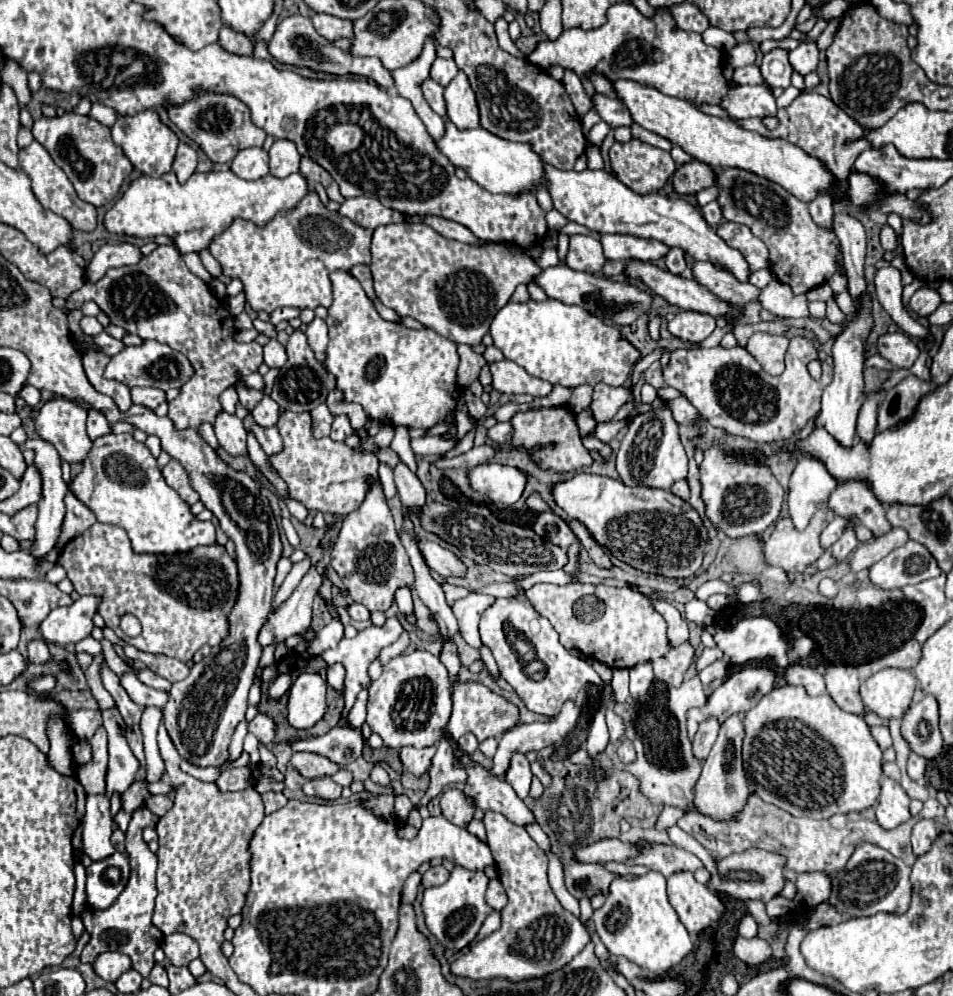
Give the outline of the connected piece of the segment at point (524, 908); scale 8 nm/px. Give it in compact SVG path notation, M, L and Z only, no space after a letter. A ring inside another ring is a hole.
M486 812L486 842L492 850L498 878L508 894L508 904L500 910L502 928L472 946L472 950L450 964L454 976L470 980L532 980L566 966L590 942L584 924L566 912L554 898L548 884L548 860L530 834L506 820L498 812Z

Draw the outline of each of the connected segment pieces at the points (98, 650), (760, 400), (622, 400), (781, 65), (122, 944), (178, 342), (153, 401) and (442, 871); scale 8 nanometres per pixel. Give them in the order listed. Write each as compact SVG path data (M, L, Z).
M88 636L88 638L84 638L82 642L76 644L76 652L88 652L90 656L102 656L102 646L100 646L98 640Z
M792 338L788 352L786 352L786 370L780 376L770 376L764 370L760 370L760 364L750 356L748 350L736 346L736 348L678 348L670 352L670 362L662 366L662 376L664 382L672 388L676 388L680 394L684 394L690 404L712 424L718 428L728 430L730 434L744 436L752 442L776 442L776 440L788 440L796 432L800 432L806 422L818 414L820 410L820 396L822 390L830 384L832 380L832 366L822 362L823 374L820 380L814 380L806 364L810 360L818 358L816 348L810 338Z
M596 384L592 392L592 414L596 422L608 422L616 416L616 412L624 406L634 402L632 388L614 388L608 384Z
M772 50L768 54L764 54L762 60L762 74L766 78L766 82L772 88L788 88L790 86L790 74L792 74L792 66L788 62L788 52L784 50Z
M146 806L136 810L130 820L130 828L126 830L126 854L130 858L130 878L118 900L106 910L86 908L82 912L84 928L90 934L90 942L82 952L82 962L92 964L98 954L104 950L116 950L126 954L132 960L132 968L148 978L154 966L154 950L160 946L164 934L152 924L152 910L156 898L156 854L150 852L148 844L142 838L142 830L148 826L156 826L158 816L152 814Z
M158 246L134 266L110 268L98 282L84 284L76 294L78 308L86 300L94 300L100 310L110 316L112 324L144 340L168 344L190 360L194 376L180 388L180 396L170 402L168 412L168 418L180 430L214 422L216 414L222 410L218 396L234 386L236 372L244 376L252 374L264 362L260 344L240 344L234 340L236 330L232 314L210 292L208 284L188 270L174 246Z
M132 388L132 402L154 410L158 404L166 402L166 392L160 388Z
M432 866L424 876L422 876L422 886L430 888L430 886L440 886L446 882L446 868L444 866Z

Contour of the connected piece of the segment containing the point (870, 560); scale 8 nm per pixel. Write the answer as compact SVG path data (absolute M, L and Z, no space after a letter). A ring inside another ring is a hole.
M892 528L890 532L882 534L874 542L860 544L854 550L854 558L850 562L852 564L852 572L860 572L860 570L870 568L872 564L876 564L878 560L888 556L894 548L900 548L906 542L908 542L908 532L902 530L902 528Z

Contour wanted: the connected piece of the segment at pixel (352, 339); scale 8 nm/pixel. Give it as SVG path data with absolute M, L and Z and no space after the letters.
M334 272L332 274L334 302L328 308L328 358L326 370L334 374L336 386L344 392L348 402L358 402L366 410L366 414L382 424L392 426L412 426L412 428L430 428L434 424L444 422L452 410L456 408L458 398L464 388L456 382L458 370L458 352L456 342L436 334L430 328L406 328L398 322L388 322L380 318L372 300L362 290L360 282L350 272Z

